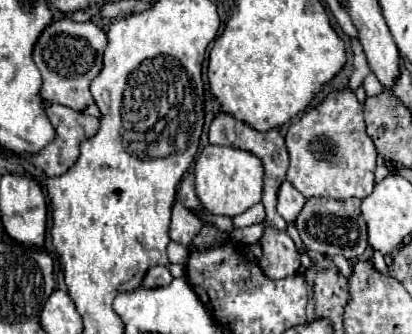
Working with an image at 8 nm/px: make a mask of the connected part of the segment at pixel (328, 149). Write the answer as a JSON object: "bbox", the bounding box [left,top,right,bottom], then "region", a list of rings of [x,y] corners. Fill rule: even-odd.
{"bbox":[286,90,378,200],"region":[[[350,90],[328,94],[320,106],[308,110],[296,124],[292,124],[286,134],[286,148],[290,154],[286,180],[306,198],[330,196],[336,200],[364,200],[374,188],[378,152],[372,138],[366,134],[362,104]]]}

